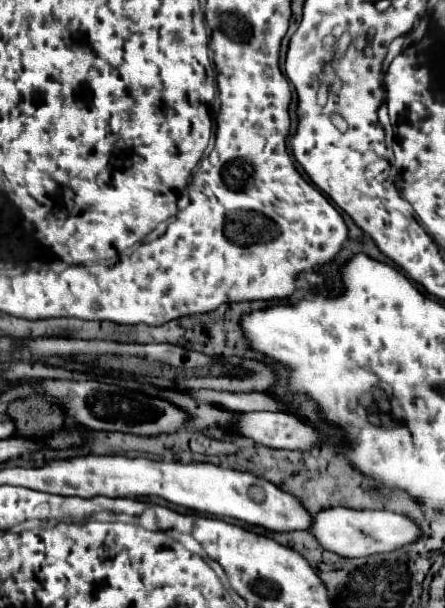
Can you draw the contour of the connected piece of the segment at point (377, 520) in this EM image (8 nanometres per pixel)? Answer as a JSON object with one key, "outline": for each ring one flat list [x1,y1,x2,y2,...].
{"outline":[[333,507,317,513,309,531,323,549,341,557,365,557,373,553,393,551,419,537,417,525,413,525,413,521,405,519,403,515,389,511,355,511,347,507]]}

